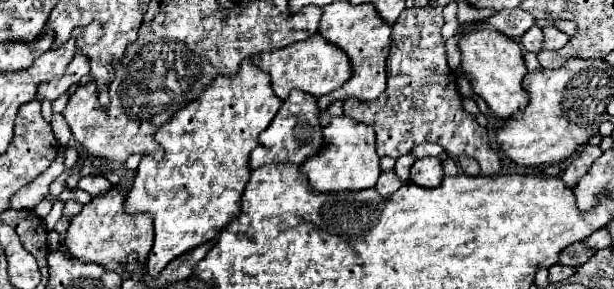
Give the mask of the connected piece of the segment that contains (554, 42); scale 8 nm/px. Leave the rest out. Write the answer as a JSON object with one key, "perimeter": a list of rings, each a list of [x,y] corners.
{"perimeter":[[[544,27],[544,49],[562,49],[568,43],[568,35],[558,27]]]}

